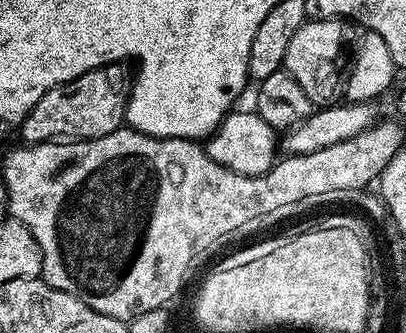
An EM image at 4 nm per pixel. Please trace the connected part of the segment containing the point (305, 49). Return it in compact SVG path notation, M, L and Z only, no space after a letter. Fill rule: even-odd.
M314 18L306 20L291 36L291 44L287 44L284 70L307 92L314 107L324 108L342 101L345 85L349 79L348 69L341 70L341 61L345 58L345 26L339 18Z

